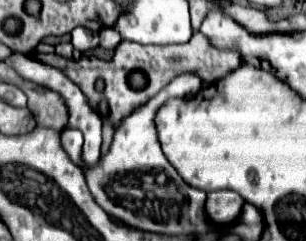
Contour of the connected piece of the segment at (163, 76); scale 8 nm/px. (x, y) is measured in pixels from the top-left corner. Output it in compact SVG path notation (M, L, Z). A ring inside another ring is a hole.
M193 33L191 41L185 43L185 45L157 47L157 45L139 45L139 43L133 43L133 41L123 41L115 49L115 55L113 55L111 61L97 59L97 57L87 57L87 55L83 55L77 61L77 59L59 57L55 53L53 55L35 55L35 59L39 59L41 63L49 63L49 65L55 65L55 67L63 69L65 75L73 83L77 83L81 87L81 91L87 95L93 109L97 109L97 103L101 99L105 99L107 105L109 105L111 121L115 125L121 119L125 119L127 115L131 115L133 109L137 109L147 99L151 99L159 89L163 89L179 73L193 71L205 83L213 83L213 81L225 77L227 73L235 71L241 65L241 55L237 55L235 49L221 51L221 49L213 47L209 43L209 39L201 33ZM97 79L105 79L105 91L103 93L95 91L95 81Z

